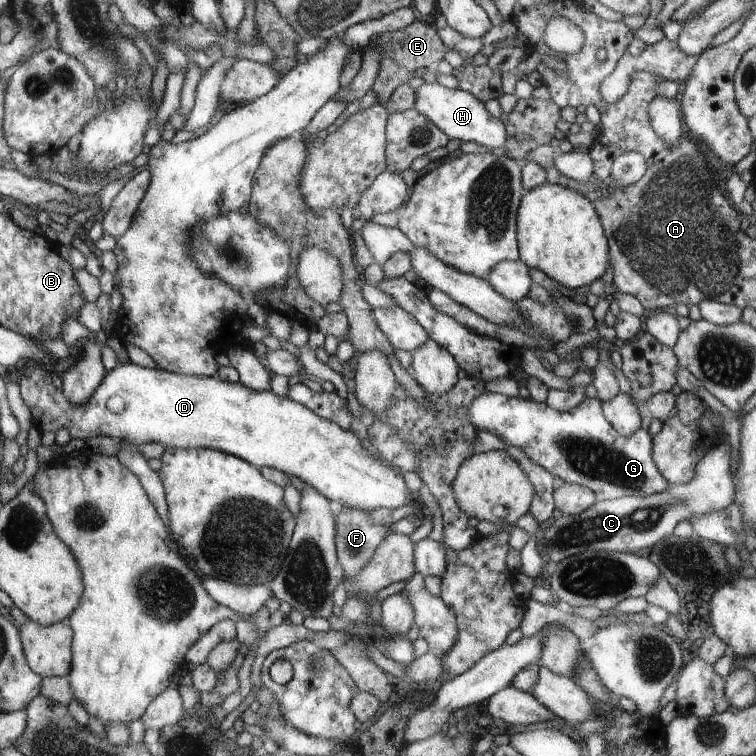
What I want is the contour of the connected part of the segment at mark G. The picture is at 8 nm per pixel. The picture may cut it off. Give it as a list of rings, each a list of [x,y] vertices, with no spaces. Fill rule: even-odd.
[[[485,391],[478,396],[470,410],[470,422],[477,431],[496,434],[500,440],[522,450],[534,464],[542,466],[550,474],[558,476],[565,482],[576,483],[597,493],[598,501],[616,500],[626,496],[654,496],[668,490],[669,482],[658,470],[653,457],[653,436],[646,430],[638,429],[632,436],[622,436],[605,416],[602,402],[596,398],[586,397],[578,406],[560,412],[546,402],[537,402],[533,398],[522,396],[508,397],[501,393]]]

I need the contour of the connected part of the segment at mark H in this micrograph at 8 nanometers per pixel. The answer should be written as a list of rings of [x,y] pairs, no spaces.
[[[439,83],[422,84],[416,89],[416,102],[414,102],[414,110],[421,112],[422,116],[426,116],[428,120],[433,121],[446,133],[450,139],[458,138],[464,142],[476,142],[486,146],[488,150],[504,154],[504,144],[509,139],[505,125],[490,114],[484,107],[484,103],[478,100],[473,93],[456,88],[448,88]]]

